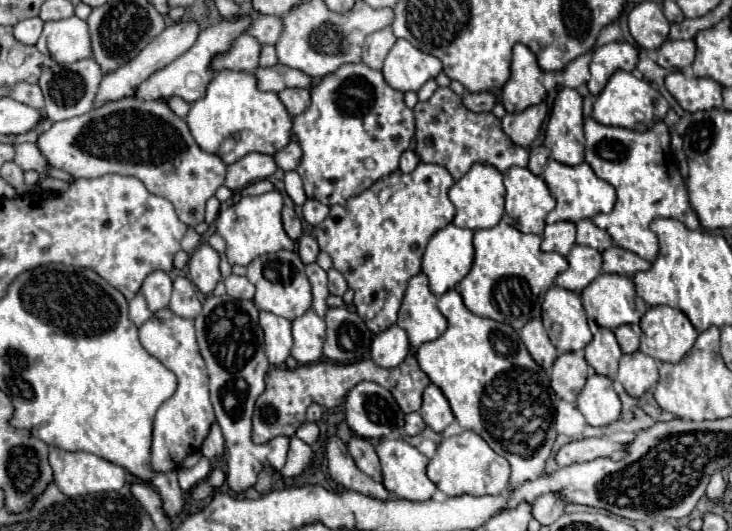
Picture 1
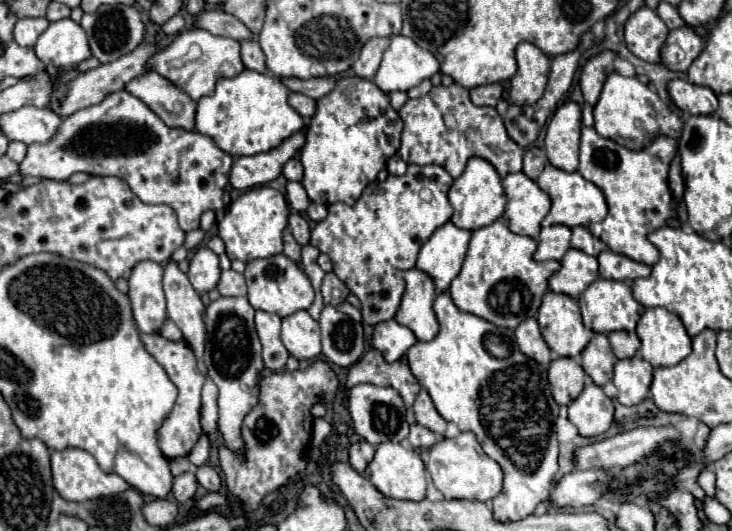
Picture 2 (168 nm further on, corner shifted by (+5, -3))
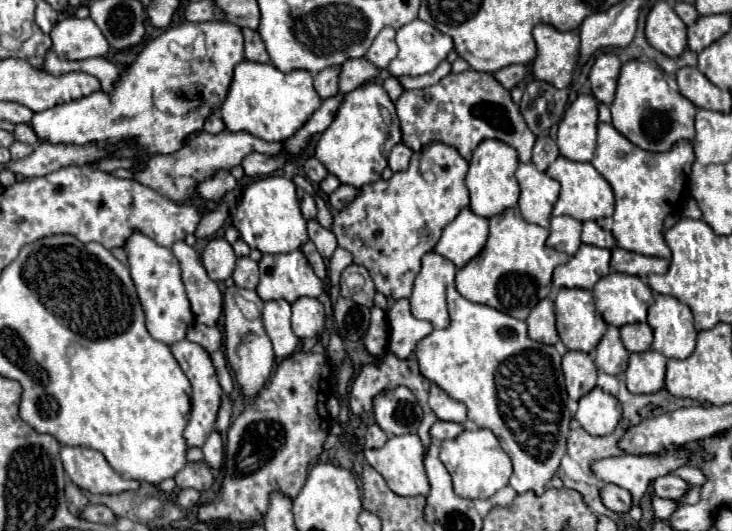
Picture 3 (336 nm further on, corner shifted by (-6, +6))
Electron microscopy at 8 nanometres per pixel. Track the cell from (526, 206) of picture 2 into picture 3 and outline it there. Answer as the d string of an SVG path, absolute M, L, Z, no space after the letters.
M520 164L516 170L516 180L520 184L518 208L522 218L530 224L548 228L560 184L544 172L538 172L534 164Z

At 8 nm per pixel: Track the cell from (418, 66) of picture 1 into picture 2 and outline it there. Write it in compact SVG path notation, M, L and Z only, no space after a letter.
M395 35L389 49L383 53L375 85L385 93L409 91L437 71L439 63L429 51L421 49L415 41L409 41L409 37Z

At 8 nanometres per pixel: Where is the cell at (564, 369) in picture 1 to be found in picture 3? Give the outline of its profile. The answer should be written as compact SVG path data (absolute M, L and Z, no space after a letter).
M566 352L562 358L566 392L572 400L580 400L596 386L596 366L586 352Z

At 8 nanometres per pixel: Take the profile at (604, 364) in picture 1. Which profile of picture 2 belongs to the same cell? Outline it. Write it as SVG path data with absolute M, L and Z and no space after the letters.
M597 333L589 345L583 349L581 353L583 357L583 369L585 373L593 379L595 385L605 385L607 381L611 381L613 377L613 365L617 361L617 357L611 351L611 345L607 341L607 335Z

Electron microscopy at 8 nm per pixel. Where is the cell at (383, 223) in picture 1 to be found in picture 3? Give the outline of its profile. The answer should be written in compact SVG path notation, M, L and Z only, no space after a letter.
M432 142L422 148L420 154L416 152L412 156L408 170L396 172L388 182L376 180L372 184L366 184L362 188L362 196L334 216L334 234L338 238L338 246L352 252L354 262L362 264L370 272L376 290L382 292L386 298L398 300L412 294L412 282L420 272L422 256L436 246L444 226L450 224L460 214L460 210L468 206L468 190L464 186L466 172L468 162L458 154L454 146Z

